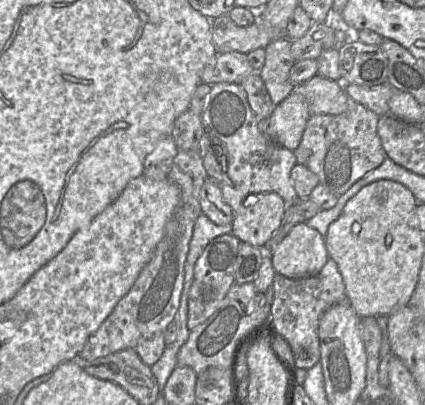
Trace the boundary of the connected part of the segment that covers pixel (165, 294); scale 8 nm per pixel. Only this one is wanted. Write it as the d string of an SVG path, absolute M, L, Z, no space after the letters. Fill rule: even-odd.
M178 150L168 177L180 189L179 205L167 222L163 237L151 260L141 270L129 292L117 303L97 331L87 339L78 360L92 361L125 349L133 349L141 360L151 367L165 350L165 330L173 322L180 305L189 243L195 222L202 213L200 191L207 179L202 150Z

